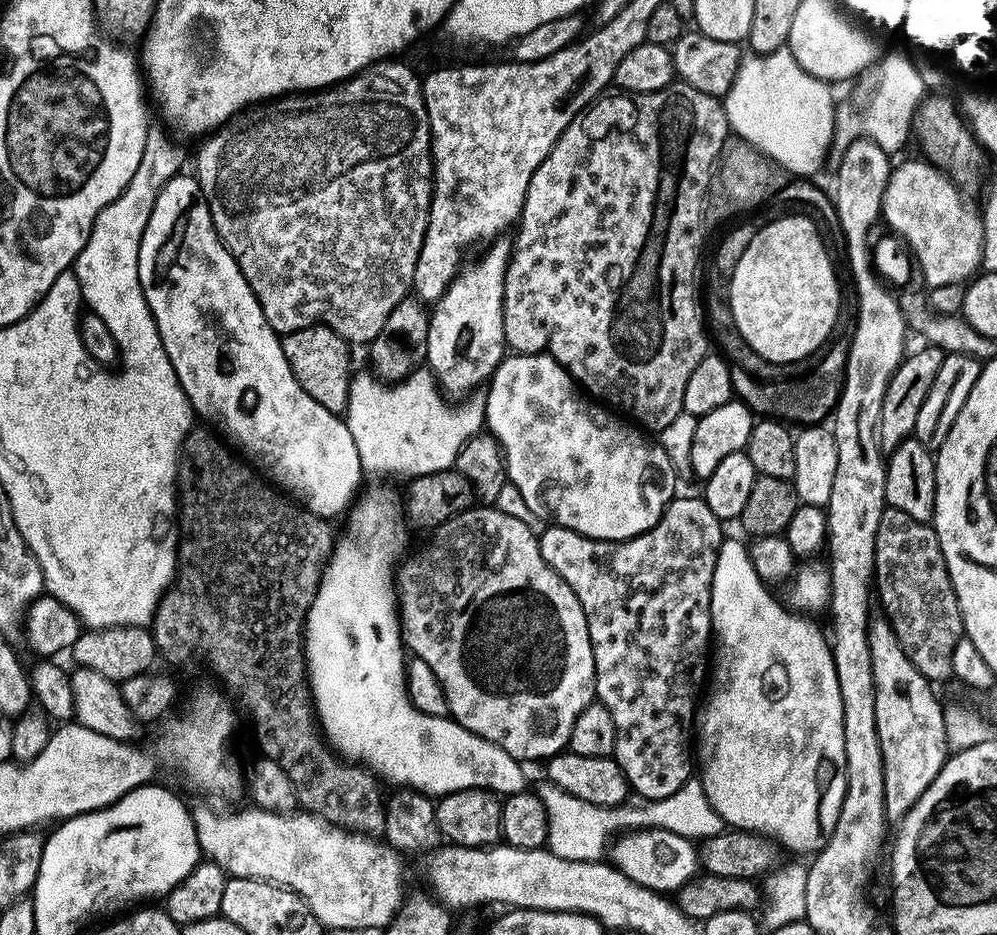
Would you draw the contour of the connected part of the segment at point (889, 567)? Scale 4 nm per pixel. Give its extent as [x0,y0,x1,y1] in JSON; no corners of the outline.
[874,507,964,682]

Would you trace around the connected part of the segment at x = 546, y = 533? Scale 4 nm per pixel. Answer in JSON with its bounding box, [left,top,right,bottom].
[538,494,722,801]

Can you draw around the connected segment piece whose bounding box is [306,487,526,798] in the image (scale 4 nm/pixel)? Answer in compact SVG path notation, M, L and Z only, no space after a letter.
M366 488L359 493L346 516L356 536L344 536L341 540L339 537L335 541L306 624L306 660L316 664L320 672L353 672L356 675L316 680L312 692L310 688L310 698L329 745L341 757L359 762L385 781L388 779L394 784L392 786L407 786L431 798L467 788L487 788L504 798L525 791L525 765L521 761L489 740L475 736L447 715L423 713L412 707L404 677L406 652L402 647L402 617L398 611L398 584L394 579L398 561L405 551L403 548L408 544L409 525L405 523L401 497L396 497L394 489Z

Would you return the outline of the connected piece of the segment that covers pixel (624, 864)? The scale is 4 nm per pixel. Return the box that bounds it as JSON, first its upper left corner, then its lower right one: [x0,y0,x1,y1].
[611,827,700,894]

